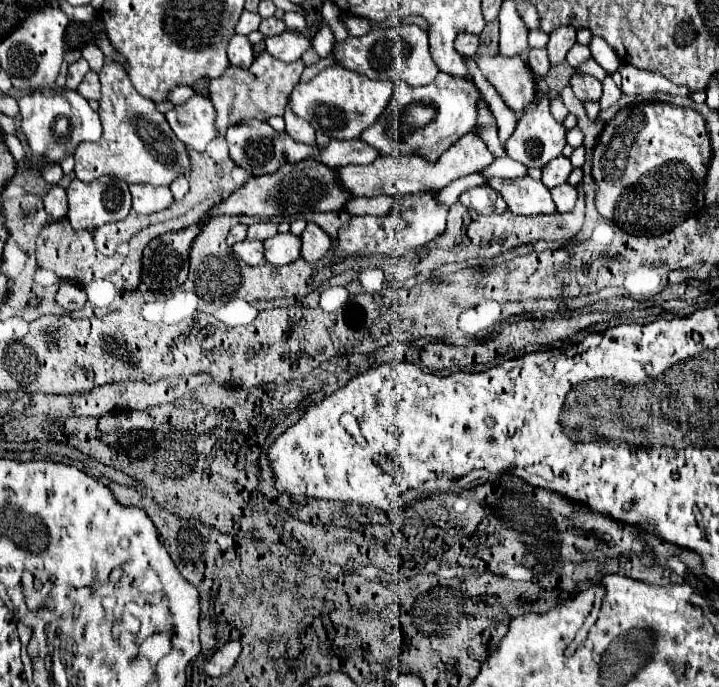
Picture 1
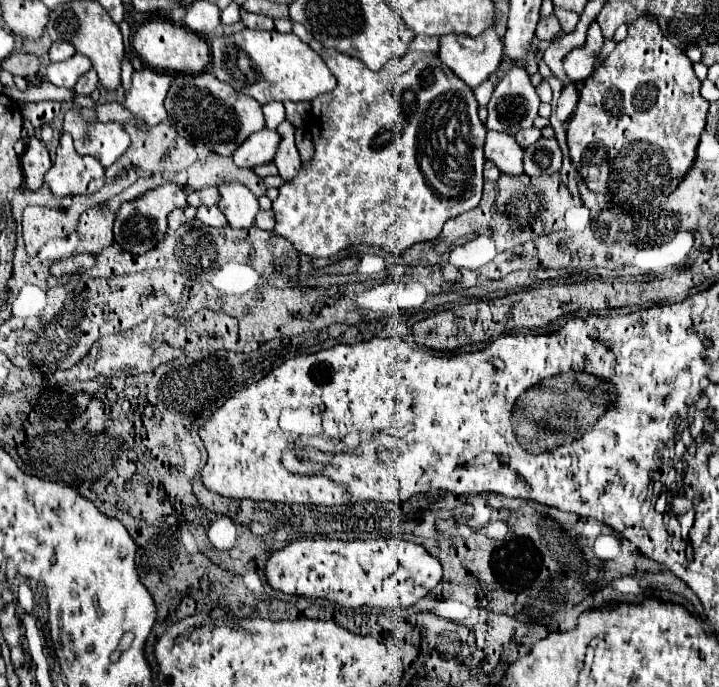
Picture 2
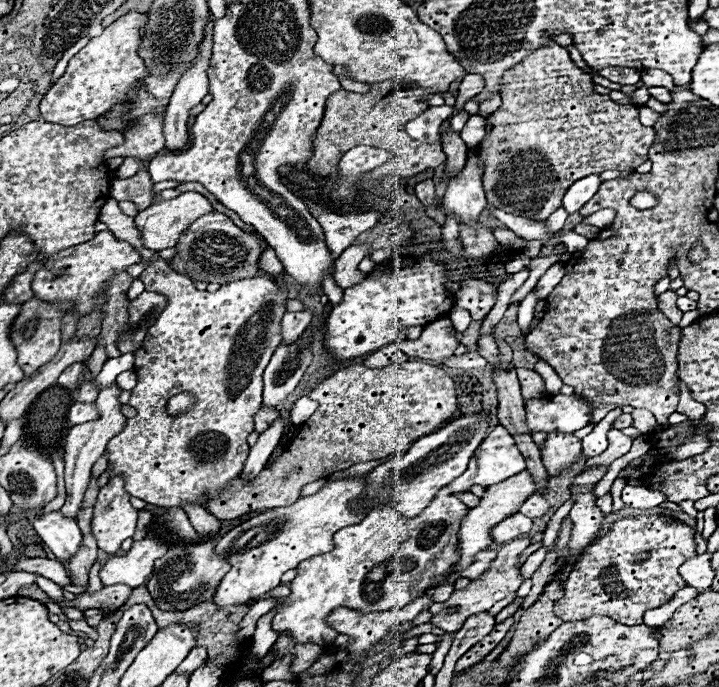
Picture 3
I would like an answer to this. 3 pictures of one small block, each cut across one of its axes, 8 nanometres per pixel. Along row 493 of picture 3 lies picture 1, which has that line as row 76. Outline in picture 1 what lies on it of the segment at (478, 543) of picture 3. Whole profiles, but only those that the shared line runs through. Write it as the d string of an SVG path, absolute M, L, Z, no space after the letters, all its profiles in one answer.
M476 56L474 60L510 110L520 114L528 104L532 104L536 98L536 78L520 56Z

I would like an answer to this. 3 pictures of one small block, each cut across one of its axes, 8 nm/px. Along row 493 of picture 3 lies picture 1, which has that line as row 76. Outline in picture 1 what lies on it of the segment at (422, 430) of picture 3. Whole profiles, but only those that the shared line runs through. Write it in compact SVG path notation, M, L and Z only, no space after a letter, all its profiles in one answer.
M262 52L248 70L230 66L224 76L210 80L210 98L216 104L216 114L218 114L216 126L220 128L220 132L250 118L266 122L272 116L284 116L288 96L292 88L298 84L304 68L306 66L302 60L282 62L270 56L268 52Z

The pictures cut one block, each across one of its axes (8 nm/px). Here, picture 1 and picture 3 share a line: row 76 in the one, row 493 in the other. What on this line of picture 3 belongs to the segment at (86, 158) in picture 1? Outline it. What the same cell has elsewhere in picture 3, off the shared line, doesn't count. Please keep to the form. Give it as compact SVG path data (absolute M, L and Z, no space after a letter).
M114 476L100 490L94 506L94 536L98 548L116 554L126 538L132 538L136 530L138 510L130 504L130 494L124 488L124 478Z

